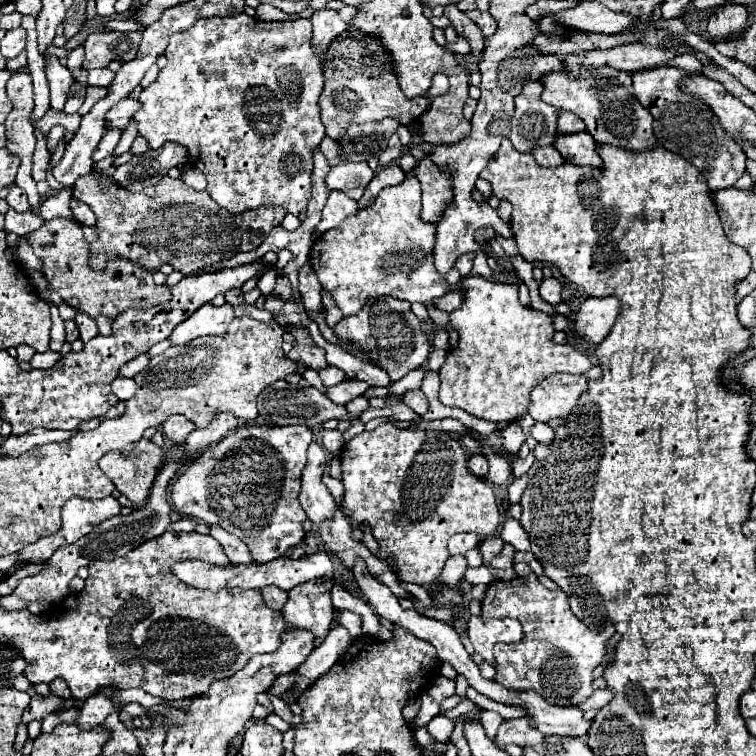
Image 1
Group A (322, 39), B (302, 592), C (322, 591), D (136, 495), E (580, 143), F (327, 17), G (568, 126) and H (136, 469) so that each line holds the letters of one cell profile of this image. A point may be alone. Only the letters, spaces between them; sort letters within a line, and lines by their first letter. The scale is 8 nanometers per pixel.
A F
B C
D H
E
G

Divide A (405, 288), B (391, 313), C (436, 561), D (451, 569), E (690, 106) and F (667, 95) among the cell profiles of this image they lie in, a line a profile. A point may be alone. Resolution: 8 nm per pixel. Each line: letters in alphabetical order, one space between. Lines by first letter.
A
B
C
D
E F

